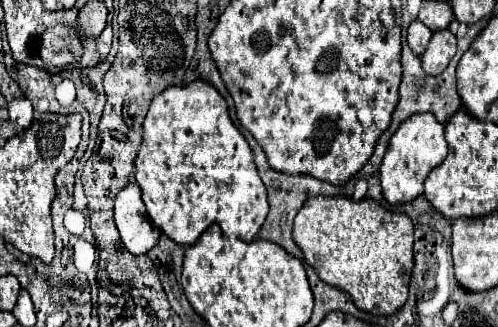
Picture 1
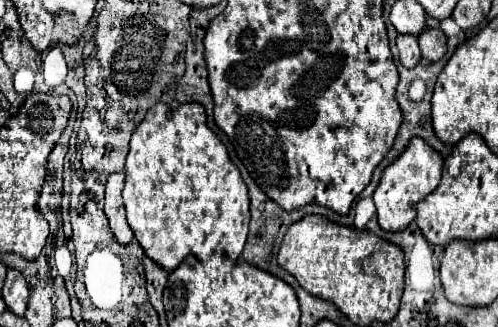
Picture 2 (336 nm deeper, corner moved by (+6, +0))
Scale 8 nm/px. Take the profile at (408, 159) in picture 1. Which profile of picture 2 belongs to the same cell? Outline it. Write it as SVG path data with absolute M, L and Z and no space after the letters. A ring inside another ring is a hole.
M413 138L411 144L405 148L405 152L391 166L385 168L381 182L373 194L379 226L385 232L405 230L415 220L415 204L437 188L441 180L441 170L443 170L441 156L421 138Z

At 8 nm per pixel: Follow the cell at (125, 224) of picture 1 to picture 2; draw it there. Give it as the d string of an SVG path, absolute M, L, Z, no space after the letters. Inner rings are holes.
M115 172L107 178L105 184L105 214L109 220L109 226L117 238L119 244L129 244L133 240L133 232L125 218L125 206L121 198L121 190L125 184L125 172Z

